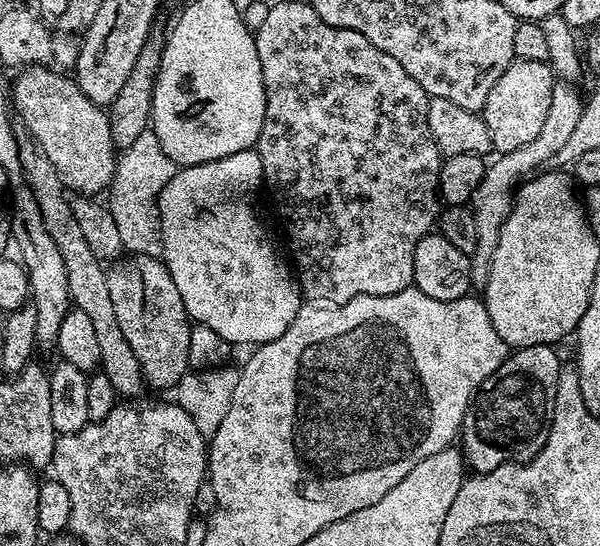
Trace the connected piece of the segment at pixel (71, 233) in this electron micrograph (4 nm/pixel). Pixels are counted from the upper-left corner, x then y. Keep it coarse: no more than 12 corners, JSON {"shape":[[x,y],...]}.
{"shape":[[19,143],[27,186],[61,252],[74,309],[101,348],[116,395],[145,390],[117,324],[107,270],[89,248],[57,168]]}

